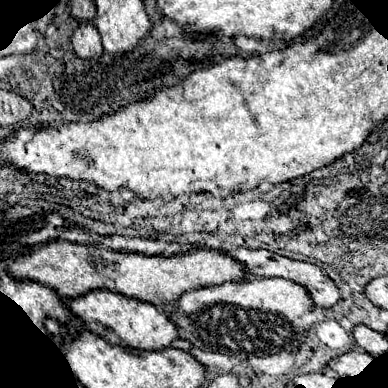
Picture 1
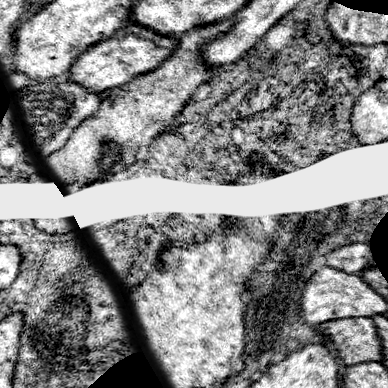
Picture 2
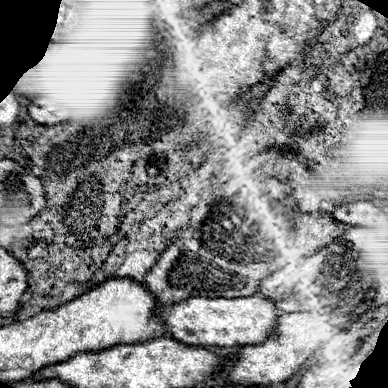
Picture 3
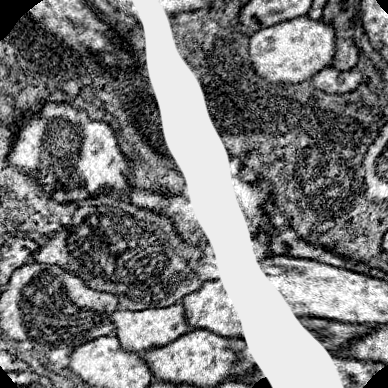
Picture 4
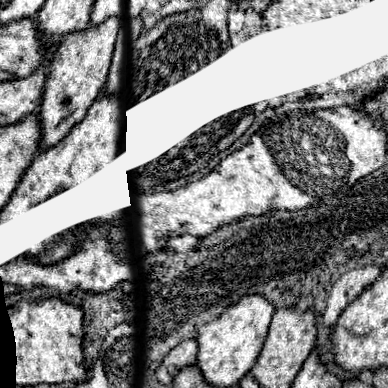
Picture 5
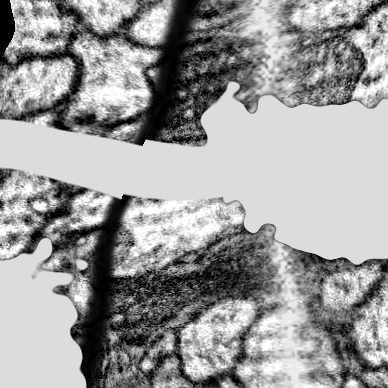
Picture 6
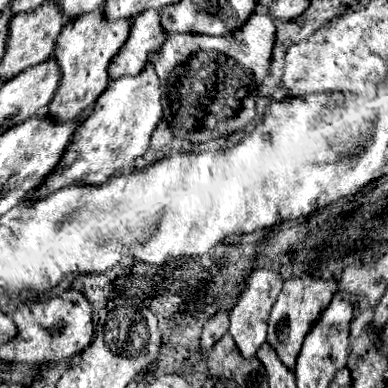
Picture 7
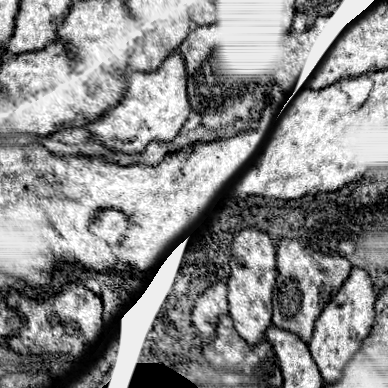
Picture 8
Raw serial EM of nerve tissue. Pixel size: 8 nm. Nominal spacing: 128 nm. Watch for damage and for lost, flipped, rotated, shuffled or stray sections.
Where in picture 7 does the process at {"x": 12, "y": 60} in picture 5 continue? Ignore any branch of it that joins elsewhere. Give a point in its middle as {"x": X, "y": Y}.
{"x": 33, "y": 36}

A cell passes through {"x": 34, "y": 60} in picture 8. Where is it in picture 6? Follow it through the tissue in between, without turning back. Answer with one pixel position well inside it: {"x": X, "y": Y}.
{"x": 36, "y": 85}

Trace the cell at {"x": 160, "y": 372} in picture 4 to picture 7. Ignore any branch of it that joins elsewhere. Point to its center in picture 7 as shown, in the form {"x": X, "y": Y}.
{"x": 88, "y": 47}

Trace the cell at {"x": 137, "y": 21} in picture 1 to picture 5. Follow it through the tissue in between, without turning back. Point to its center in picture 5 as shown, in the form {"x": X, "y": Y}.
{"x": 232, "y": 341}

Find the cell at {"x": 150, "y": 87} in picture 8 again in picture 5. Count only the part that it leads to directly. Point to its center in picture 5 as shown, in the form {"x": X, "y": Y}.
{"x": 90, "y": 148}

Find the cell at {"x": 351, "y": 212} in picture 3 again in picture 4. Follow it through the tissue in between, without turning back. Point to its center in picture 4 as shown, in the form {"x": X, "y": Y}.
{"x": 14, "y": 252}

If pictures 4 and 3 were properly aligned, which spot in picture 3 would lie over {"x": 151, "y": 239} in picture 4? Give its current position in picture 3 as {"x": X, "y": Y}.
{"x": 220, "y": 207}

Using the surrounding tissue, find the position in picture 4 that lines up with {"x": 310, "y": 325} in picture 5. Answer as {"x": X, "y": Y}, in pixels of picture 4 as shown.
{"x": 226, "y": 9}

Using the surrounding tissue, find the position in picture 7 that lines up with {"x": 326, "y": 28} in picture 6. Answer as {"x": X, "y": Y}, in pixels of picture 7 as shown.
{"x": 327, "y": 83}

